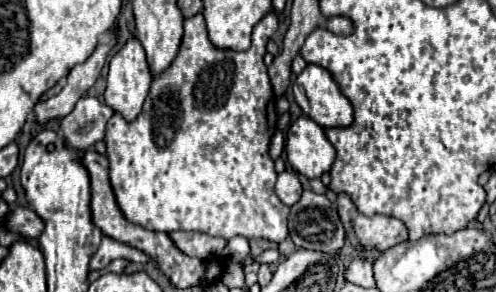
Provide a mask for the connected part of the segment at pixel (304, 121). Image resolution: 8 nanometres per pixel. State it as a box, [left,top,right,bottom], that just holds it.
[286,116,336,178]

